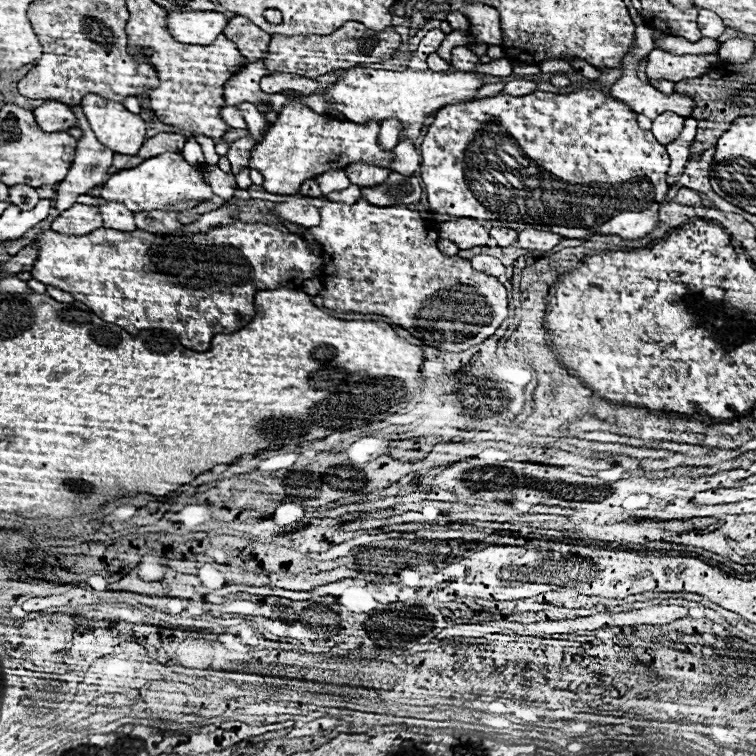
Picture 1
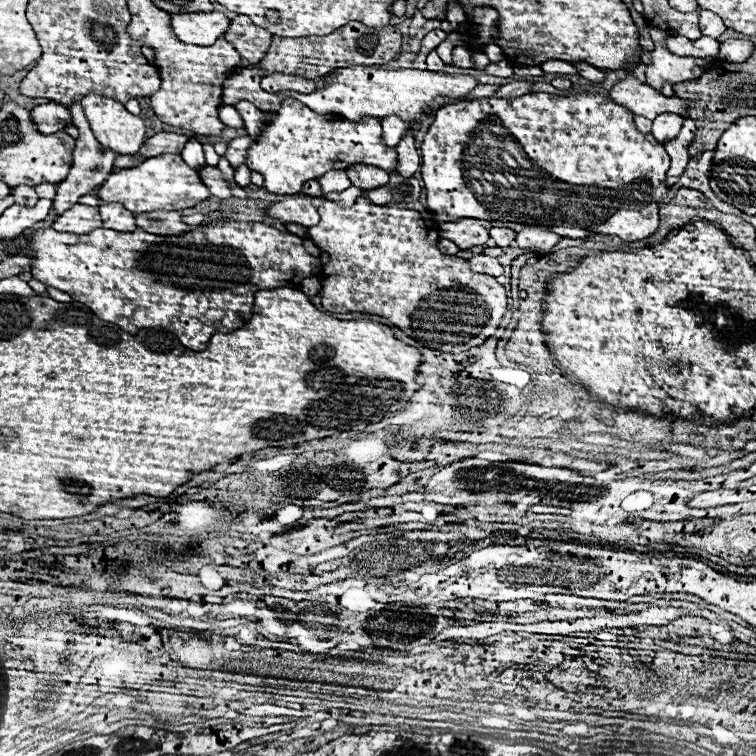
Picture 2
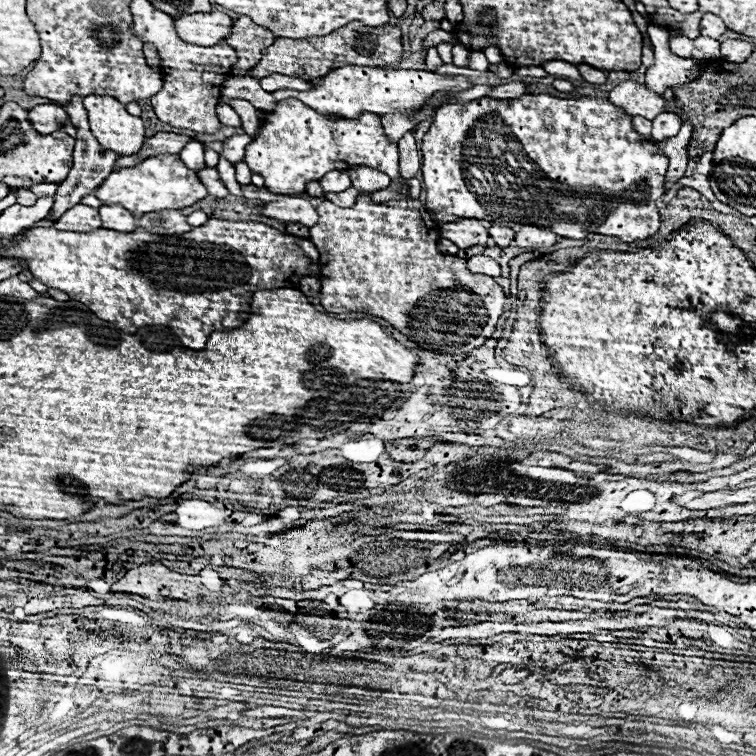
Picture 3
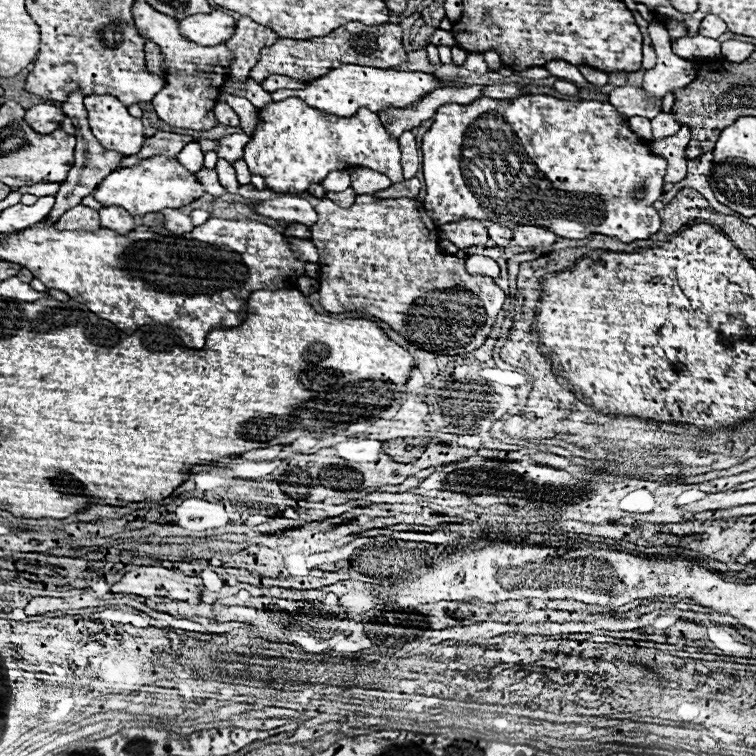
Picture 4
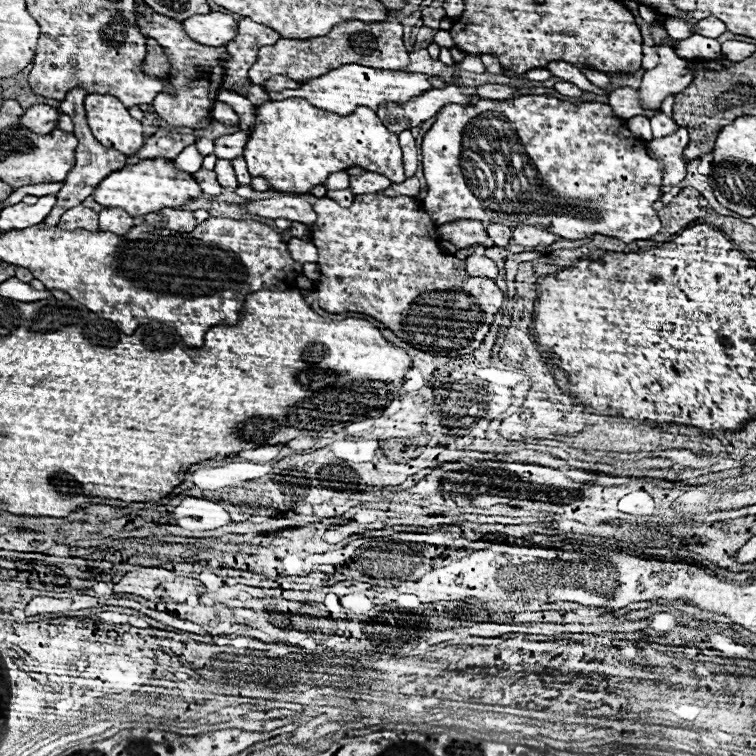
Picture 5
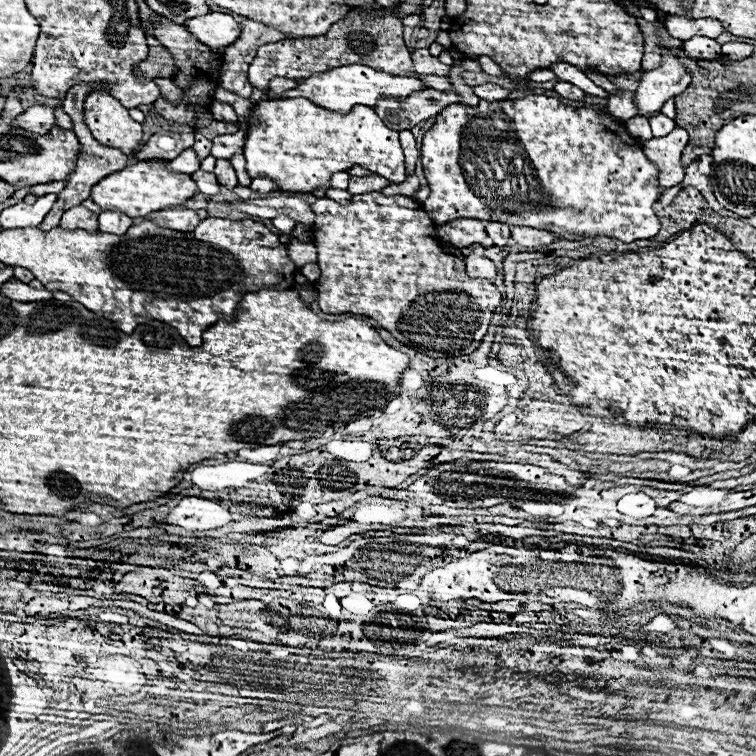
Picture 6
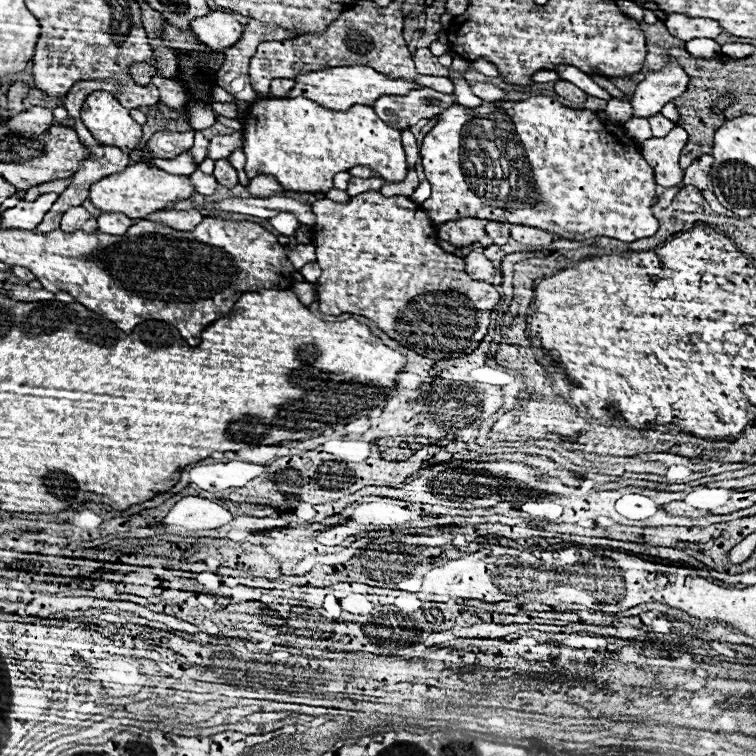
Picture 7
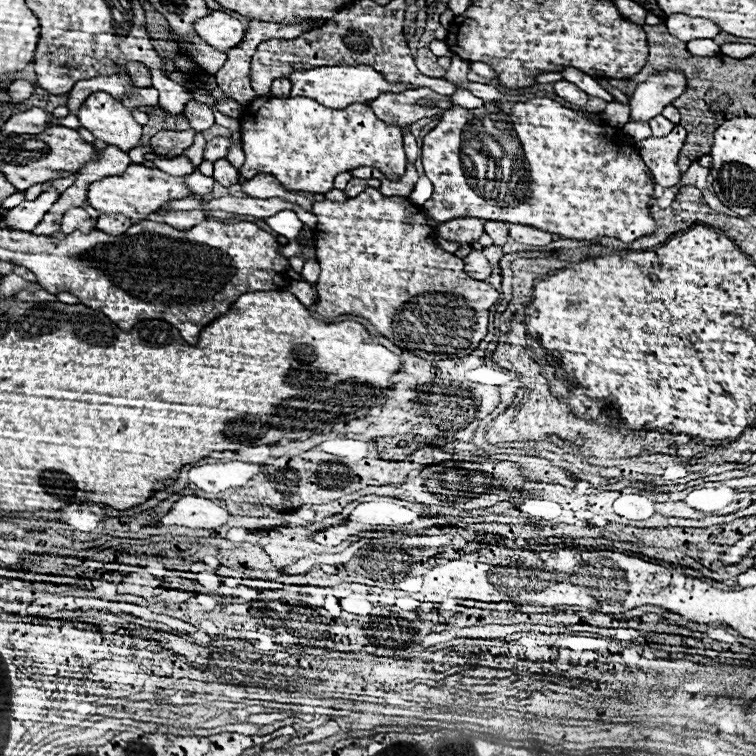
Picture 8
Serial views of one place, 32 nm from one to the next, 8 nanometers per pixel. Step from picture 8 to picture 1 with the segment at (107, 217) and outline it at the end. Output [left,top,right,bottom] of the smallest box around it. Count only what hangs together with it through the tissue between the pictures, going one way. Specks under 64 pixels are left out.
[100,202,136,232]

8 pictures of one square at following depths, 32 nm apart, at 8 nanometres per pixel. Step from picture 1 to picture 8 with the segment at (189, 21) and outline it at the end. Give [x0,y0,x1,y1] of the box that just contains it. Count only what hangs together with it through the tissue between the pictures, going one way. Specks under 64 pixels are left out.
[194,12,244,52]

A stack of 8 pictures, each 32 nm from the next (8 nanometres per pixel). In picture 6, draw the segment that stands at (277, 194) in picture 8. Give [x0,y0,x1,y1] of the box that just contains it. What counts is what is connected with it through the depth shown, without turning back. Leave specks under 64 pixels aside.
[250,176,276,194]

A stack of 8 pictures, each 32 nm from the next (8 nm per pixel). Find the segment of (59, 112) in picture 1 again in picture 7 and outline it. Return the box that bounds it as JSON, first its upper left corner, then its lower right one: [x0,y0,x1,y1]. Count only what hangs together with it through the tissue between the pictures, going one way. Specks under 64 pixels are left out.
[8,106,54,134]

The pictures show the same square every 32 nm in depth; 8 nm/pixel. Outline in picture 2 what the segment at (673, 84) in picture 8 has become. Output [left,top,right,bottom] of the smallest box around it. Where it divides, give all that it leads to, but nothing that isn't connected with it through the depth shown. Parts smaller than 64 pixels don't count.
[646,28,716,90]

